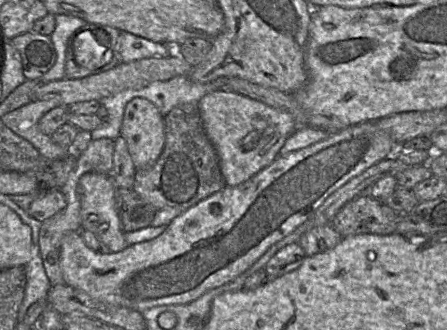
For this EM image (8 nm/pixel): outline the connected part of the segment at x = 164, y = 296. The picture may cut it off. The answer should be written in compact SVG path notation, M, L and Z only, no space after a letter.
M363 122L349 126L343 130L330 134L329 137L323 141L296 151L292 151L283 156L278 155L278 157L269 166L259 171L247 181L234 187L225 186L222 190L210 195L209 197L198 202L196 205L183 211L179 216L175 217L164 230L164 232L156 238L129 245L122 251L112 252L109 254L98 253L90 249L84 243L79 231L70 232L63 237L61 244L60 262L64 284L84 291L97 301L104 302L110 305L126 307L140 313L155 306L190 303L202 296L204 293L233 281L236 277L245 272L272 245L292 233L299 225L301 225L309 217L311 217L333 192L335 192L337 189L342 187L354 177L363 173L368 168L384 160L391 151L394 144L395 141L387 132L377 128L371 122Z

